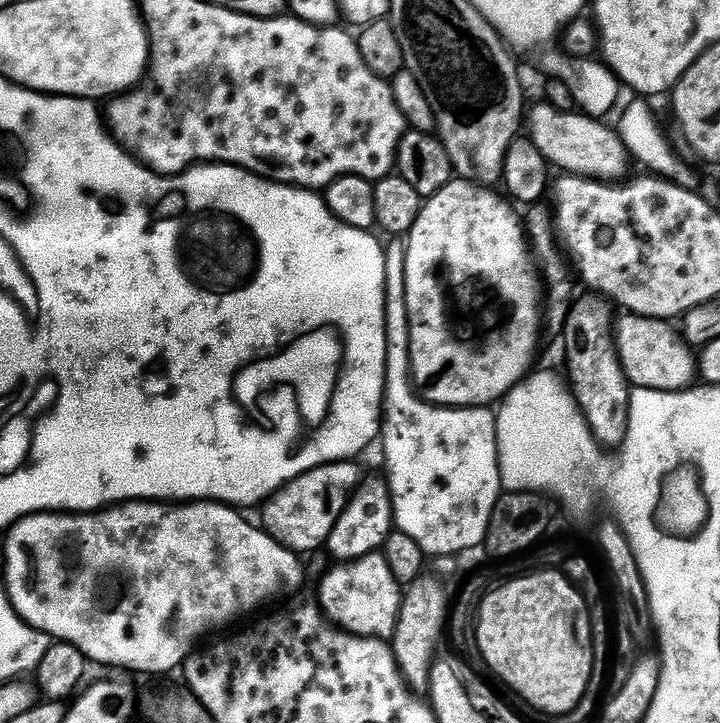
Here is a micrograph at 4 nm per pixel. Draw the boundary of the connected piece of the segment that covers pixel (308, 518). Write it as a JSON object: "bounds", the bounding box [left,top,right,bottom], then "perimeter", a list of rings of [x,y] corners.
{"bounds":[262,462,365,554],"perimeter":[[[337,462],[315,468],[297,480],[292,480],[264,501],[262,527],[268,535],[297,554],[316,552],[319,548],[321,551],[327,545],[336,523],[347,511],[348,504],[365,480],[363,470],[356,462]]]}

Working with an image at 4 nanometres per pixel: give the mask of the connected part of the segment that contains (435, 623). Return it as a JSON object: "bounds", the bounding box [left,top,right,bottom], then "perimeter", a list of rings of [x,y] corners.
{"bounds":[390,578,450,698],"perimeter":[[[421,578],[407,589],[402,600],[400,617],[396,623],[396,633],[392,635],[390,647],[396,655],[396,664],[400,667],[402,678],[417,696],[424,698],[432,690],[432,666],[438,659],[436,647],[440,644],[440,635],[445,635],[450,620],[448,596],[429,578]]]}

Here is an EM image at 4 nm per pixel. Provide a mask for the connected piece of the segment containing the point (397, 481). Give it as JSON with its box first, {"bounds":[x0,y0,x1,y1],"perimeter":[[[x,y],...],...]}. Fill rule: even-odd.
{"bounds":[382,299,504,558],"perimeter":[[[403,299],[394,302],[391,301],[388,309],[388,373],[386,374],[386,382],[388,384],[384,387],[382,444],[384,440],[384,462],[388,472],[386,483],[391,494],[393,523],[399,531],[409,534],[410,538],[414,538],[418,542],[418,546],[423,548],[425,555],[434,558],[449,555],[458,556],[467,549],[481,547],[487,541],[489,528],[492,525],[492,518],[496,513],[504,492],[500,468],[500,443],[498,442],[498,434],[496,433],[497,413],[488,406],[482,408],[441,408],[421,398],[418,395],[417,389],[414,387],[414,381],[412,379],[412,356],[408,353],[411,341],[412,325],[408,314],[408,305]]]}

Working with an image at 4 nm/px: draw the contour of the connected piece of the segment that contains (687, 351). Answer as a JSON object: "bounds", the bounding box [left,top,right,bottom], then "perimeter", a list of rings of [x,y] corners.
{"bounds":[615,314,698,392],"perimeter":[[[624,314],[615,321],[616,349],[620,351],[620,361],[624,367],[624,375],[628,378],[629,385],[638,388],[649,388],[659,392],[682,392],[693,387],[698,376],[698,360],[693,349],[688,347],[683,335],[676,332],[667,320],[655,320],[645,316]]]}

